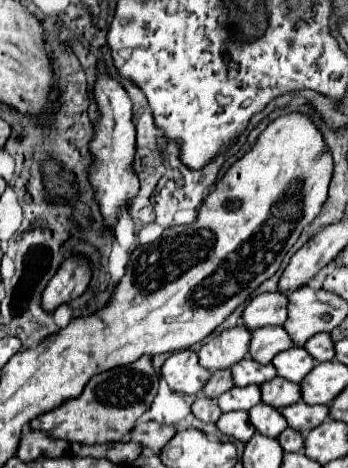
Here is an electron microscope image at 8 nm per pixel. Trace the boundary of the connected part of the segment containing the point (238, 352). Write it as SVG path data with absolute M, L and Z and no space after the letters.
M243 325L227 329L199 349L199 363L209 371L231 369L237 361L247 357L249 339L251 333Z

